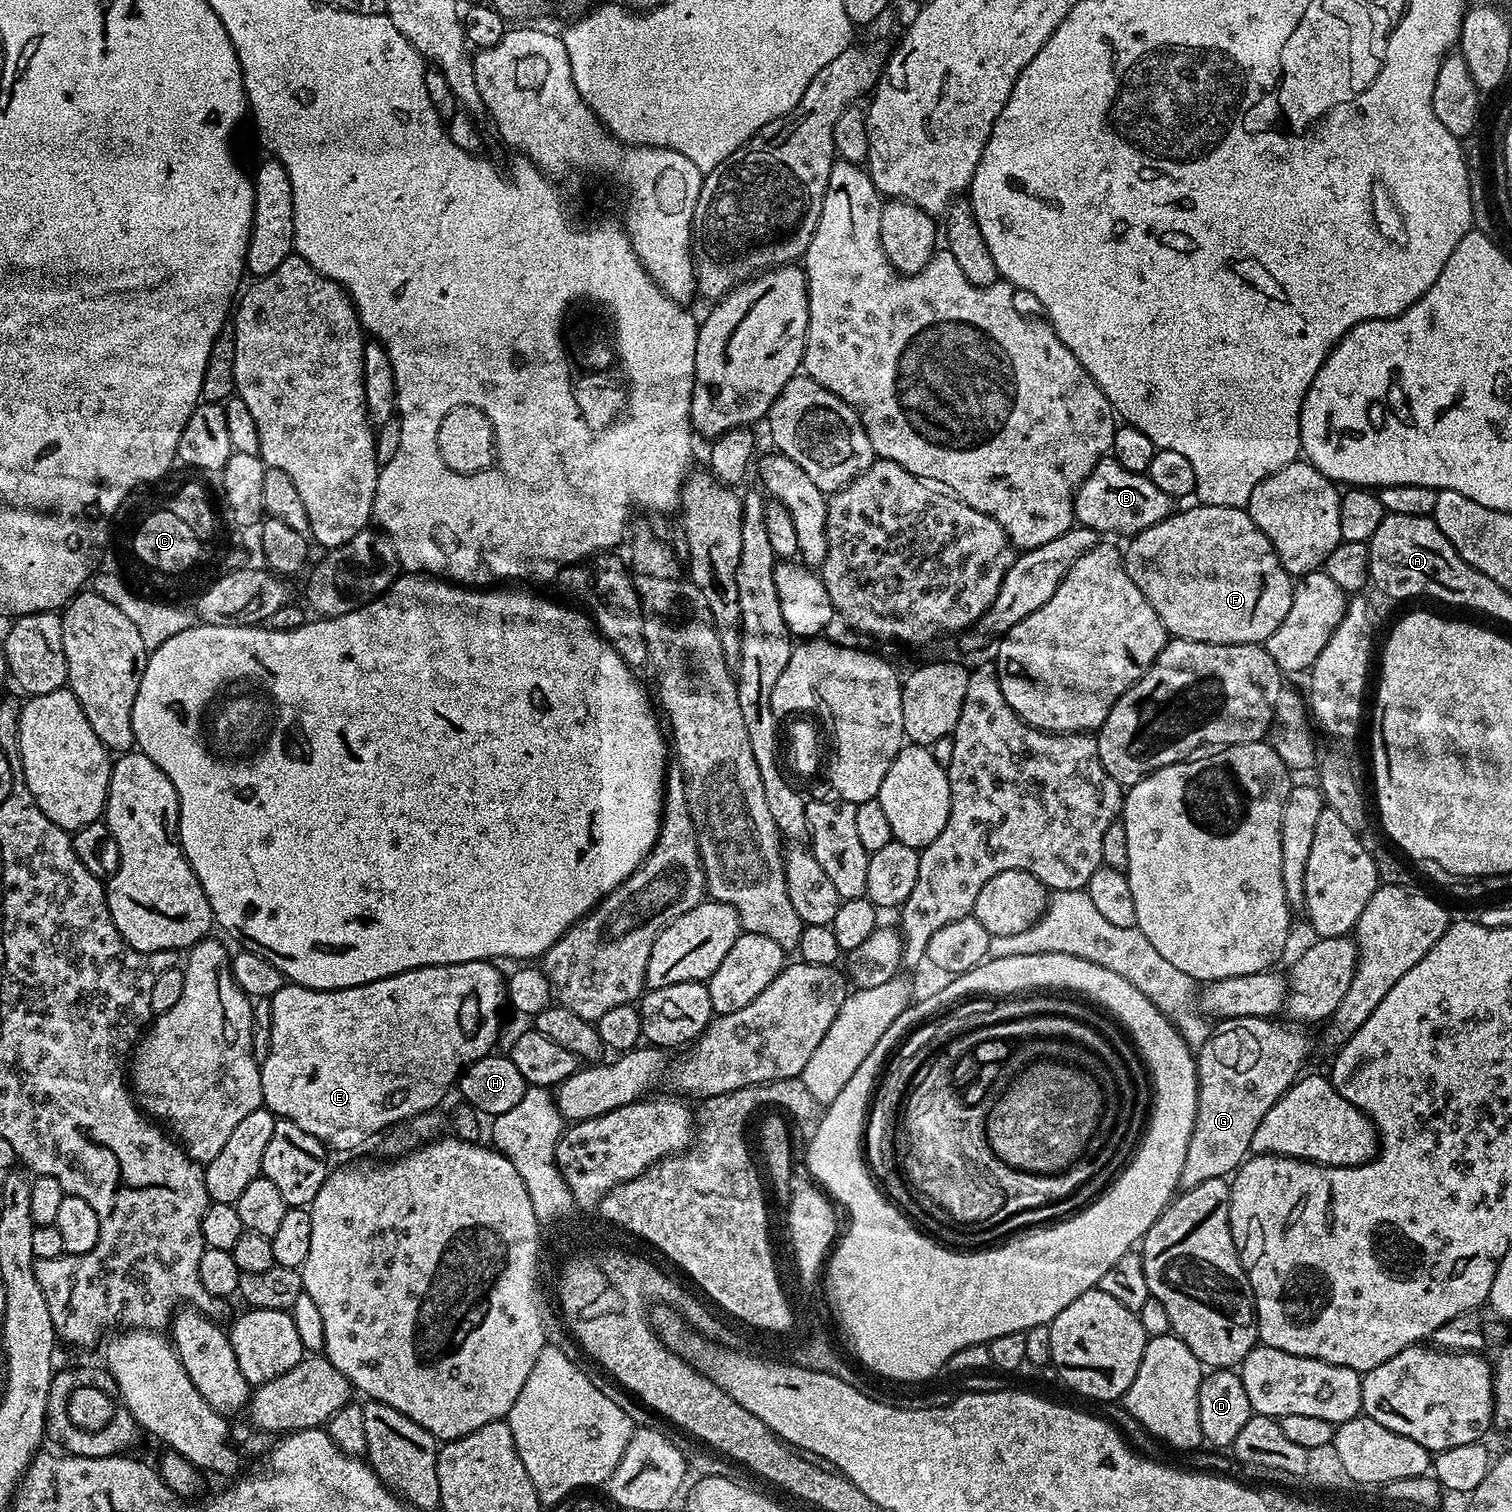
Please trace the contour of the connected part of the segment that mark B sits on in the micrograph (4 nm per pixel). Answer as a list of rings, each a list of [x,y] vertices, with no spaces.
[[[1105,458],[1094,466],[1094,470],[1080,484],[1076,492],[1074,510],[1076,524],[1081,528],[1092,528],[1098,534],[1113,532],[1116,536],[1131,538],[1142,530],[1154,526],[1171,516],[1174,498],[1162,494],[1154,482],[1150,482],[1143,472],[1131,472],[1111,458]]]

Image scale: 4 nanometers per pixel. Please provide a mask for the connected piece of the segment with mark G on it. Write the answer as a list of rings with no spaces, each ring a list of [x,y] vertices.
[[[1266,1016],[1227,1017],[1221,1023],[1224,1025],[1217,1032],[1215,1029],[1208,1041],[1195,1053],[1198,1106],[1194,1130],[1190,1134],[1190,1146],[1186,1146],[1186,1162],[1182,1162],[1181,1189],[1193,1188],[1198,1186],[1198,1182],[1224,1178],[1235,1173],[1249,1155],[1254,1130],[1258,1130],[1258,1122],[1266,1118],[1266,1110],[1270,1110],[1270,1106],[1274,1106],[1280,1095],[1296,1083],[1301,1075],[1300,1067],[1308,1056],[1308,1036],[1299,1032],[1304,1031],[1299,1027],[1275,1022],[1275,1019]]]

